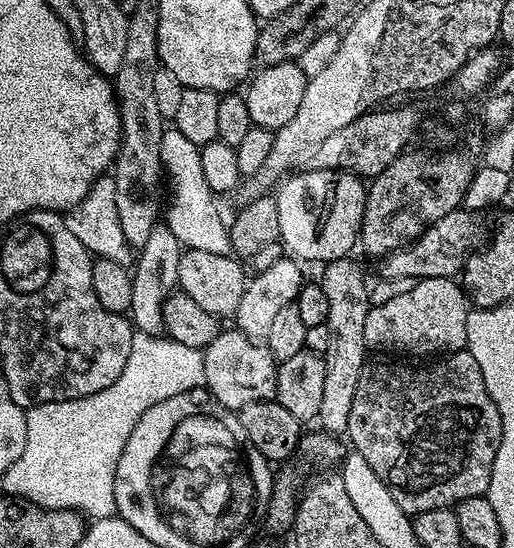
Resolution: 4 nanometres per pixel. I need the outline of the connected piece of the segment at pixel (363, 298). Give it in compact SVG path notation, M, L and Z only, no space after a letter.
M349 257L335 259L322 268L323 275L319 277L329 302L329 315L326 317L329 334L328 348L322 356L325 361L324 396L317 421L322 430L334 435L346 432L350 406L356 393L357 381L367 363L365 353L369 349L365 341L365 320L371 308L371 300L365 277L360 267L352 261Z

